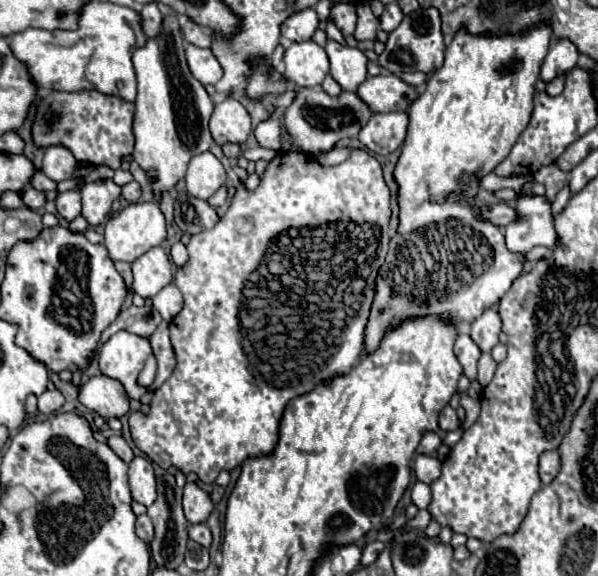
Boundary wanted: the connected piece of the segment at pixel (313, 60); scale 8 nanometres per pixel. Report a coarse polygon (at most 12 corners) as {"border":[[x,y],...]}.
{"border":[[314,41],[292,43],[284,77],[318,87],[330,73],[328,55]]}

